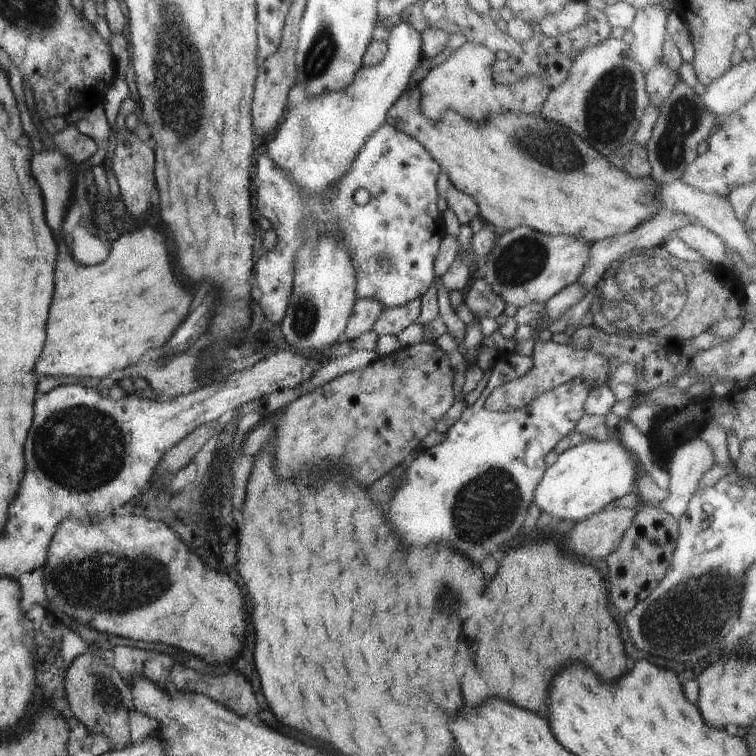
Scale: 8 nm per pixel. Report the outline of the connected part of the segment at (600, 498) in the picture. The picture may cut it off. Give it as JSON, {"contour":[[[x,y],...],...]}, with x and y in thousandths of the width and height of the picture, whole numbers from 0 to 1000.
{"contour":[[[807,578],[796,585],[771,582],[742,598],[735,611],[722,618],[722,624],[706,649],[705,664],[734,690],[767,690],[840,648],[844,631],[841,614],[841,607],[819,581]]]}

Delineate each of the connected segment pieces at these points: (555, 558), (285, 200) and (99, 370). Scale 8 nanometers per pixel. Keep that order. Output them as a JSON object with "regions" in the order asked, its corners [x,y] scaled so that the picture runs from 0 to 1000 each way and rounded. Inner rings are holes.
{"regions":[[[[720,717],[696,720],[672,730],[659,759],[648,767],[638,794],[630,799],[630,807],[643,804],[643,817],[638,817],[635,810],[627,810],[611,831],[611,836],[627,833],[627,828],[632,833],[632,841],[627,844],[630,862],[627,868],[622,865],[630,889],[624,897],[630,905],[608,905],[608,918],[616,934],[635,934],[648,921],[664,926],[675,921],[677,931],[722,947],[725,905],[733,889],[749,878],[770,876],[786,886],[794,899],[815,899],[825,894],[828,865],[817,828],[802,804],[806,794],[802,794],[796,767],[782,746],[757,746],[743,738],[733,722]],[[653,902],[659,902],[659,918],[653,918]]],[[[505,164],[484,185],[479,198],[468,209],[466,222],[426,259],[407,259],[397,246],[384,238],[384,233],[373,222],[368,222],[357,212],[357,206],[348,198],[341,198],[337,217],[339,278],[357,292],[368,312],[365,328],[347,335],[335,356],[339,376],[347,386],[344,397],[341,397],[344,407],[348,407],[349,418],[360,429],[372,427],[378,415],[388,364],[392,360],[392,354],[389,354],[392,333],[399,328],[403,312],[409,312],[410,307],[421,307],[421,311],[447,311],[448,316],[455,320],[458,331],[463,336],[463,344],[468,349],[472,396],[495,394],[505,402],[508,409],[534,405],[542,397],[557,396],[570,376],[575,373],[574,345],[581,332],[582,319],[591,310],[587,286],[577,274],[581,262],[578,238],[583,222],[579,220],[579,214],[569,206],[569,201],[549,183],[525,169],[519,169],[515,164]],[[474,249],[484,249],[489,254],[489,267],[481,272],[474,272],[468,267],[468,254]]],[[[185,302],[180,307],[172,307],[172,310],[164,310],[155,315],[148,325],[146,325],[146,341],[130,352],[108,352],[95,347],[93,341],[93,333],[87,328],[86,319],[75,312],[77,321],[77,344],[74,344],[74,360],[71,360],[71,394],[69,394],[69,405],[66,405],[66,418],[63,418],[63,429],[61,429],[61,458],[56,463],[56,471],[50,474],[50,481],[48,481],[48,492],[56,495],[60,499],[89,497],[98,501],[108,500],[115,503],[140,500],[151,489],[159,489],[172,483],[185,480],[185,474],[198,460],[212,460],[220,447],[225,447],[225,442],[235,434],[235,429],[241,426],[241,421],[249,415],[249,405],[254,399],[254,389],[246,386],[228,365],[225,360],[225,339],[222,339],[222,331],[220,331],[220,323],[217,323],[217,315],[212,307],[201,304],[201,302]]]]}

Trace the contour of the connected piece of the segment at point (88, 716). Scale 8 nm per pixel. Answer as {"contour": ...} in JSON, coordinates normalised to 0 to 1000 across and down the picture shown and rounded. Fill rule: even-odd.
{"contour":[[[122,862],[103,868],[87,889],[87,915],[90,915],[90,926],[93,926],[98,947],[114,960],[114,966],[119,971],[127,971],[127,974],[135,971],[135,974],[146,976],[149,992],[161,992],[172,984],[167,933],[148,902],[147,886],[139,873],[124,868]],[[132,910],[135,910],[135,918],[132,918]]]}

